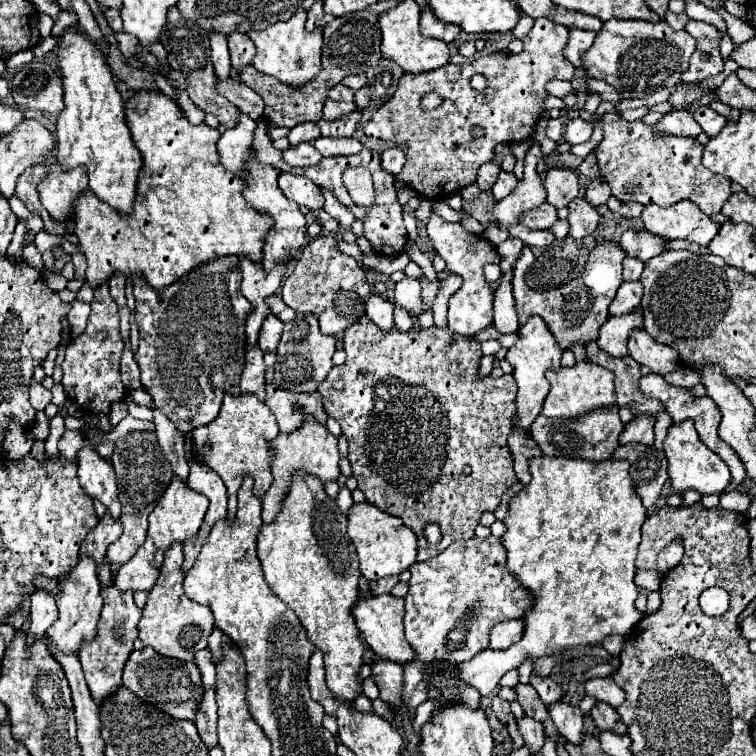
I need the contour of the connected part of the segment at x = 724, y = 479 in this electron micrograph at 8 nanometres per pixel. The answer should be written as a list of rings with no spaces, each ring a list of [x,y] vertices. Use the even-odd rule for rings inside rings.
[[[683,421],[679,425],[671,425],[669,433],[663,441],[663,449],[665,449],[665,457],[669,461],[667,473],[671,479],[671,485],[675,489],[675,493],[683,495],[687,489],[695,489],[701,495],[721,495],[725,493],[731,477],[729,477],[729,469],[723,463],[723,459],[719,455],[715,455],[709,447],[703,445],[703,441],[699,439],[693,421]]]

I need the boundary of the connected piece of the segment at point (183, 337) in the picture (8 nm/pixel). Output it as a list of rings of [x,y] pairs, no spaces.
[[[221,257],[199,265],[181,281],[165,289],[151,289],[141,277],[133,279],[135,295],[135,323],[139,327],[137,363],[141,367],[141,383],[151,393],[157,409],[175,423],[175,427],[187,435],[195,427],[209,425],[221,411],[223,395],[239,395],[239,377],[245,361],[245,319],[251,311],[251,303],[239,291],[241,271],[237,257]]]

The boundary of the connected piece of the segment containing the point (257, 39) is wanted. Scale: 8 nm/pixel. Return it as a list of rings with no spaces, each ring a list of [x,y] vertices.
[[[297,11],[289,21],[273,23],[263,31],[251,31],[249,37],[257,47],[257,53],[253,57],[253,67],[265,75],[277,77],[281,83],[289,87],[301,87],[313,77],[317,77],[317,73],[321,71],[323,33],[321,29],[311,33],[305,31],[305,13]]]

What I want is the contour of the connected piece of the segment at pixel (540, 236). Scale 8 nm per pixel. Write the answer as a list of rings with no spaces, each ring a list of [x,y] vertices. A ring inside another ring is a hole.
[[[513,225],[509,229],[509,235],[511,237],[517,237],[521,239],[527,247],[549,247],[553,243],[553,235],[549,231],[535,231],[535,229],[529,229],[525,225]]]

